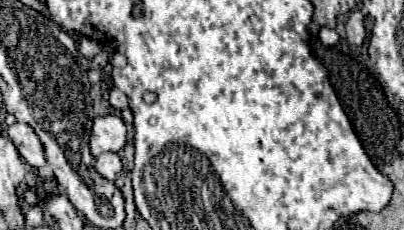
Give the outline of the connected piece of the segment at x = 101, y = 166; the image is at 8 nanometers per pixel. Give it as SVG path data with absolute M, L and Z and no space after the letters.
M101 153L97 157L95 167L97 167L97 173L101 173L109 181L115 181L123 171L123 165L121 165L121 159L117 153Z

